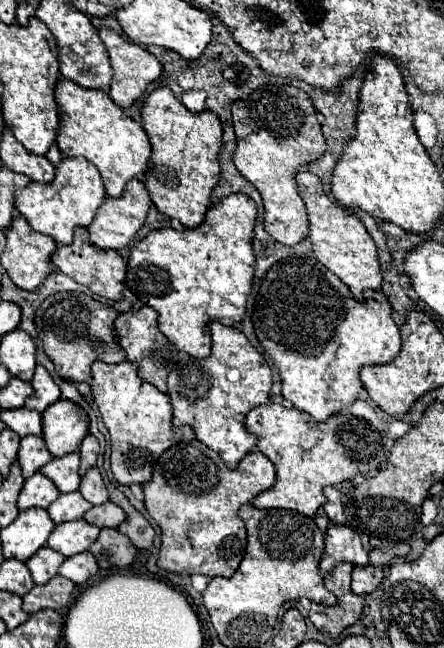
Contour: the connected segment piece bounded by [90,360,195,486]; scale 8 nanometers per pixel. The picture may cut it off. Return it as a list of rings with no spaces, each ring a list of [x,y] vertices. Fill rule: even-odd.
[[[120,362],[92,364],[92,396],[100,410],[104,426],[110,434],[110,462],[112,474],[120,484],[144,484],[152,476],[152,466],[156,458],[176,442],[193,440],[195,434],[188,426],[172,426],[172,406],[166,394],[152,388],[148,382],[138,378],[136,364]]]

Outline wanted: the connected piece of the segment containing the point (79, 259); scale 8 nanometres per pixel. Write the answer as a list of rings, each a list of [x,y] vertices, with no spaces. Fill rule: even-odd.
[[[78,226],[76,232],[74,232],[74,242],[68,244],[68,246],[60,244],[58,250],[50,254],[50,260],[60,272],[70,276],[78,284],[84,284],[94,294],[110,298],[110,300],[120,300],[122,298],[124,280],[126,280],[126,262],[122,260],[122,256],[116,250],[100,250],[98,246],[92,246],[86,228]]]

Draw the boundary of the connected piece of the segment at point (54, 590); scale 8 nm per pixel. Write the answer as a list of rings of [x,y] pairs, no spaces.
[[[54,576],[48,584],[44,586],[34,586],[26,596],[22,596],[22,608],[28,614],[34,614],[44,608],[52,610],[64,610],[72,604],[72,594],[74,594],[74,584],[68,578]]]

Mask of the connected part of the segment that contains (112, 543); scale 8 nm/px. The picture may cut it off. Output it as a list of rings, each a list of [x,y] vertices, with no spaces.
[[[102,528],[98,540],[90,546],[90,552],[96,556],[96,562],[104,570],[126,568],[136,556],[134,544],[114,528]]]

